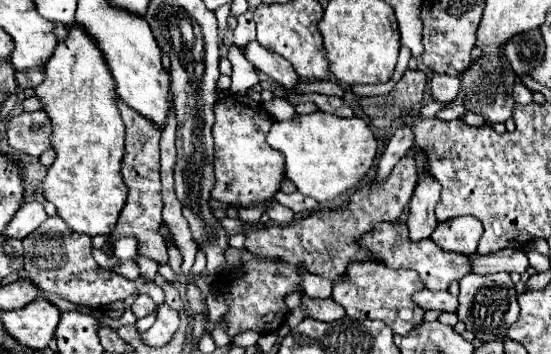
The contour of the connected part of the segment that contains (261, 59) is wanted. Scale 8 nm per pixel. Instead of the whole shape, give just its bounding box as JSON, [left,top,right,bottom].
[244,40,300,90]

